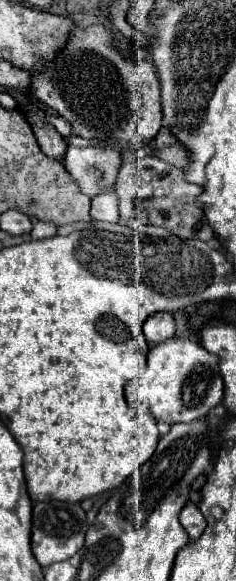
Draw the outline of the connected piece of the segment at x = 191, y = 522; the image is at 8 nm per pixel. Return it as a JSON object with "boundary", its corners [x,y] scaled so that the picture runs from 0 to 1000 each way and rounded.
{"boundary":[[[809,862],[775,873],[758,897],[784,907],[784,914],[792,914],[792,921],[801,921],[809,931],[835,931],[860,921],[860,914],[869,914],[869,890],[835,876],[835,869],[809,866]]]}

